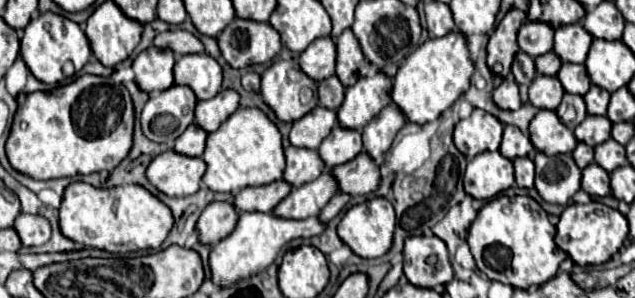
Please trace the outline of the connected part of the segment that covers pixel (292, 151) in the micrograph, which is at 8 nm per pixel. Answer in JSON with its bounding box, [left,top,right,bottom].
[283,145,325,187]

